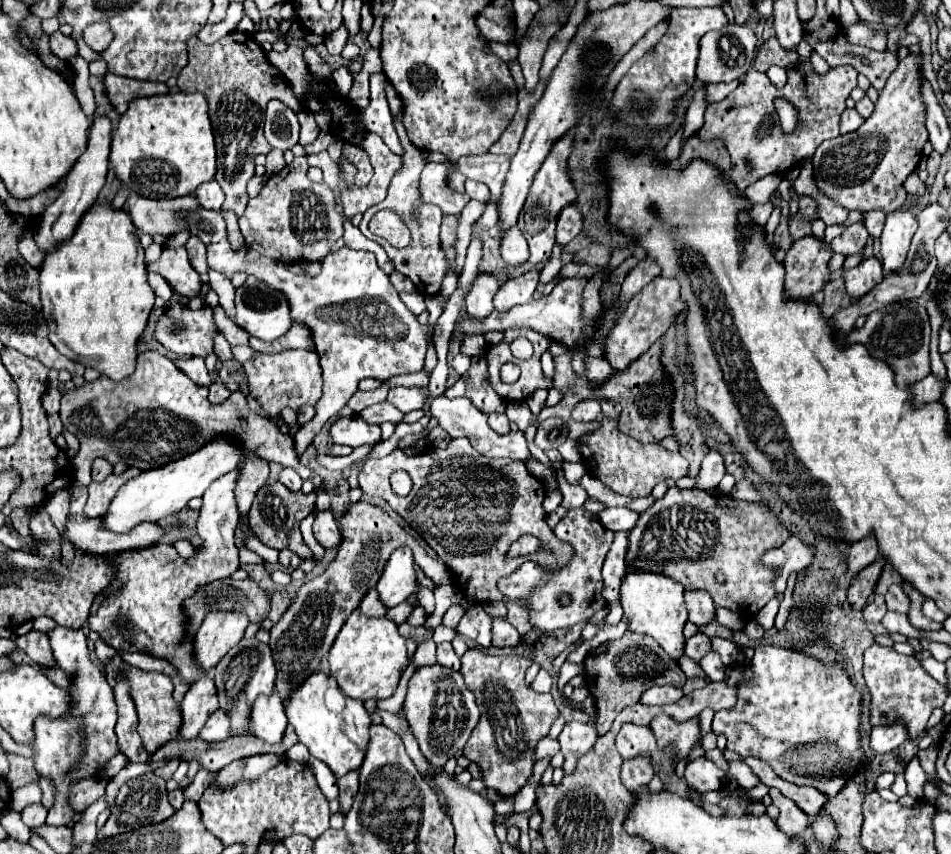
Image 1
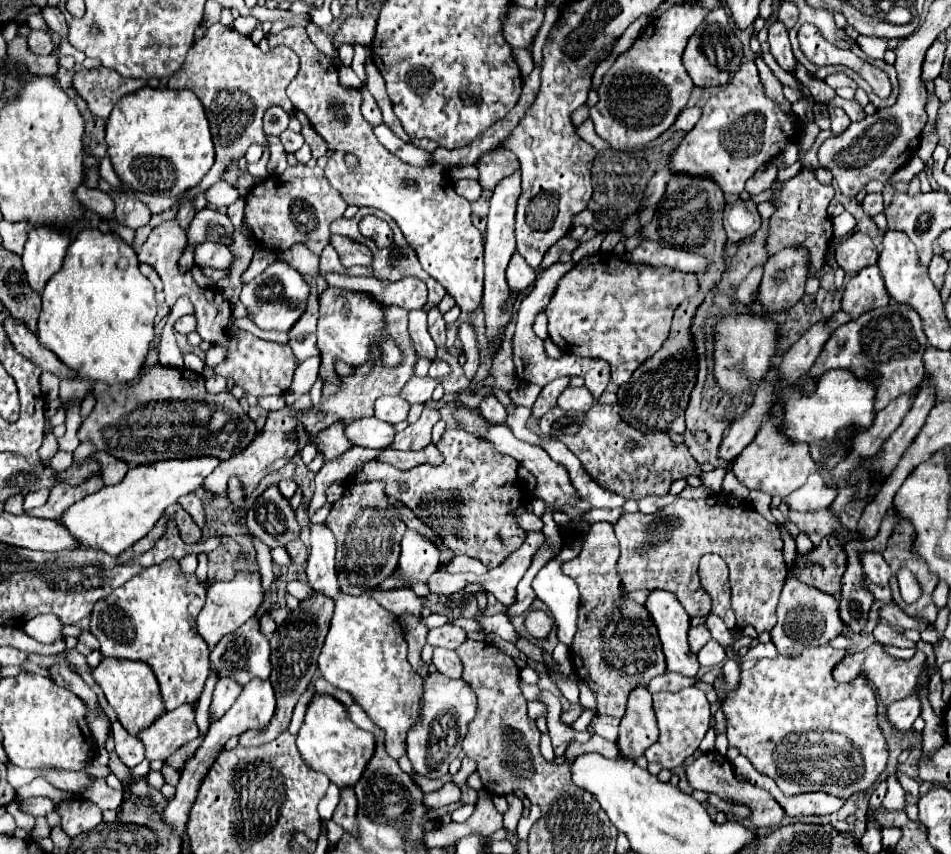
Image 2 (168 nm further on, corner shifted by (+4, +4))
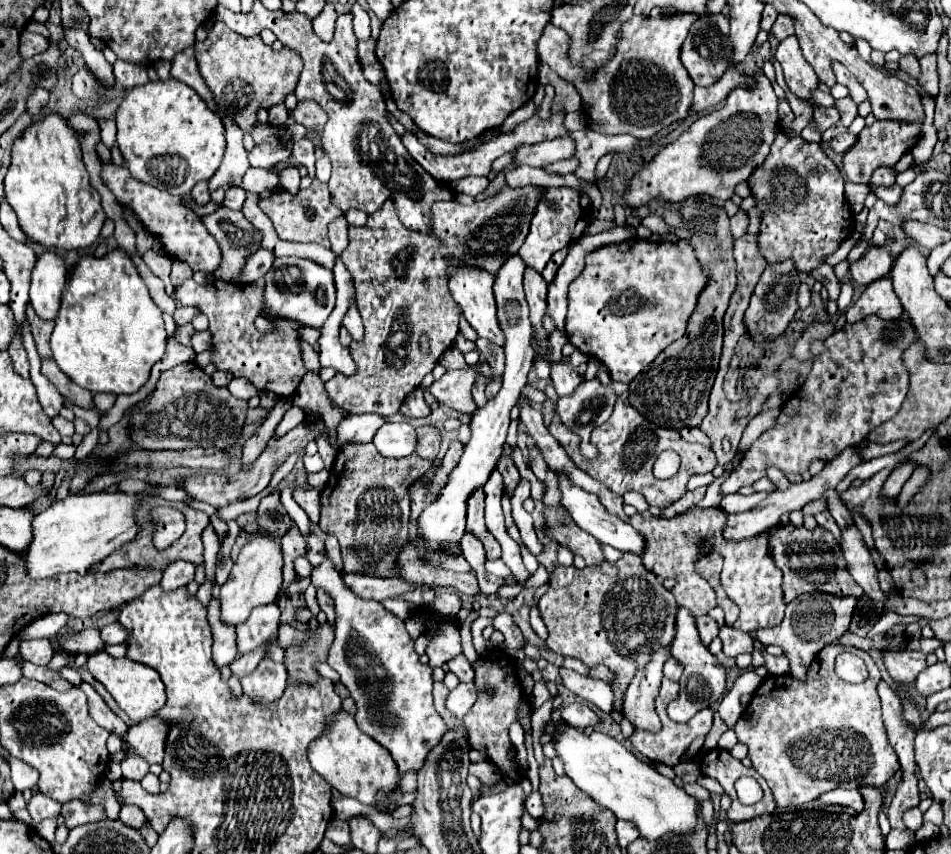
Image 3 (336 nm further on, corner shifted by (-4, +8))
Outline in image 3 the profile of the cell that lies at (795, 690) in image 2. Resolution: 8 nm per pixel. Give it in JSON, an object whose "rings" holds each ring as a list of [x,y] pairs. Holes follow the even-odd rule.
{"rings":[[[834,643],[820,651],[820,655],[810,663],[806,679],[796,679],[794,675],[768,675],[760,687],[754,691],[748,709],[736,723],[738,741],[748,745],[748,757],[752,767],[766,779],[770,785],[778,807],[800,807],[808,801],[814,801],[826,791],[832,789],[862,789],[862,787],[882,787],[898,769],[896,751],[888,743],[888,735],[882,723],[882,705],[878,697],[878,683],[882,675],[868,651],[862,651],[854,645]],[[842,651],[858,653],[864,660],[870,673],[860,685],[844,683],[834,673],[834,659]]]}

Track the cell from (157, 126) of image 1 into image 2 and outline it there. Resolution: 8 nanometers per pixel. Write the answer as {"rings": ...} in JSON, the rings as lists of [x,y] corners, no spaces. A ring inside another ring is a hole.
{"rings":[[[142,87],[118,101],[106,121],[106,143],[120,181],[148,195],[184,195],[214,163],[214,143],[200,99],[186,89]]]}

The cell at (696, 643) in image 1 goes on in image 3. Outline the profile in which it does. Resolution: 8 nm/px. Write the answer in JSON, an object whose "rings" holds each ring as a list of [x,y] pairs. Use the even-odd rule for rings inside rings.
{"rings":[[[702,615],[702,617],[696,617],[696,625],[698,625],[698,631],[700,631],[700,639],[704,645],[710,645],[710,641],[718,635],[718,625],[712,617],[708,615]]]}

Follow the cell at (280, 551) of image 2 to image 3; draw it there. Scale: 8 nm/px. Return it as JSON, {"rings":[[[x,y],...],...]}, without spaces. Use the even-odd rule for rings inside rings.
{"rings":[[[305,555],[298,556],[294,560],[294,568],[301,577],[310,577],[314,567],[308,561]]]}

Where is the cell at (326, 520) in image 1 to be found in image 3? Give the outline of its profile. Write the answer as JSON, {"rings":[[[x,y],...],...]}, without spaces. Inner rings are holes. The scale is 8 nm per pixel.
{"rings":[[[328,555],[324,557],[324,565],[314,567],[312,583],[316,587],[322,587],[334,599],[336,639],[330,647],[328,665],[340,673],[340,683],[348,687],[350,697],[356,701],[358,727],[390,751],[400,773],[406,773],[410,769],[420,769],[428,749],[432,749],[432,745],[438,745],[438,741],[446,731],[446,725],[442,717],[436,713],[432,703],[432,667],[420,663],[420,655],[414,651],[414,641],[404,629],[404,623],[394,613],[390,613],[380,601],[358,597],[344,583],[342,571],[336,569],[336,565]]]}

